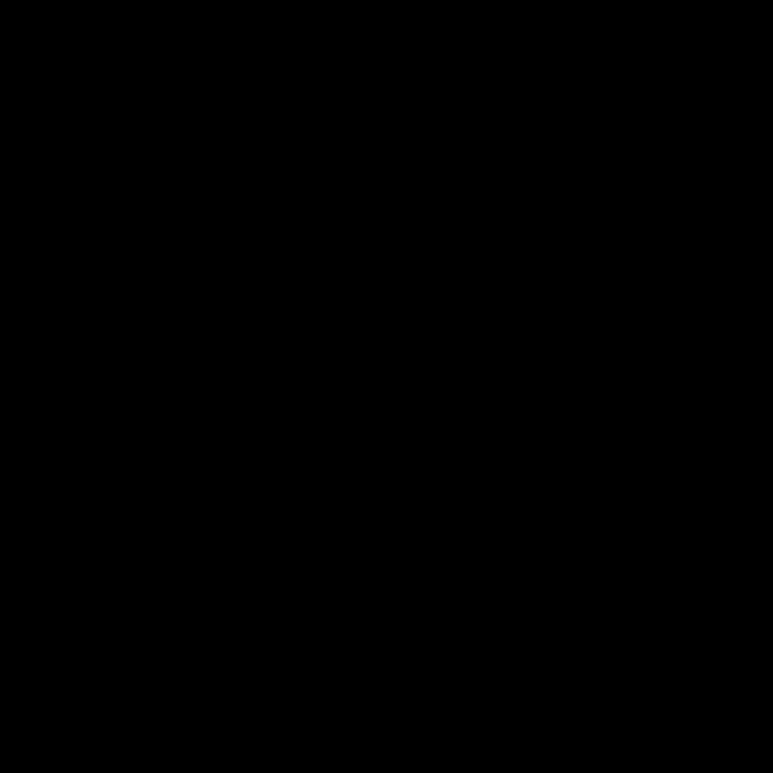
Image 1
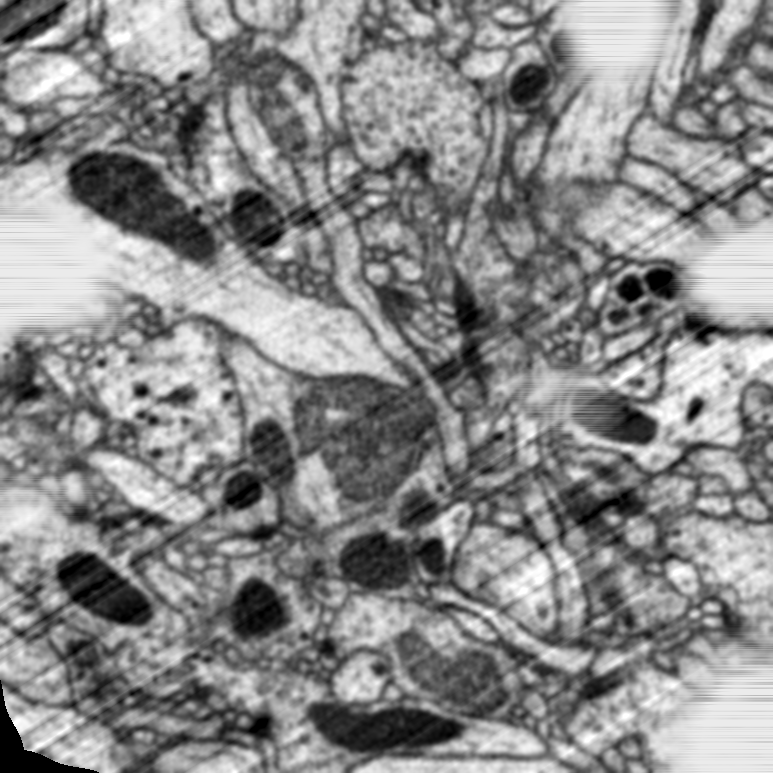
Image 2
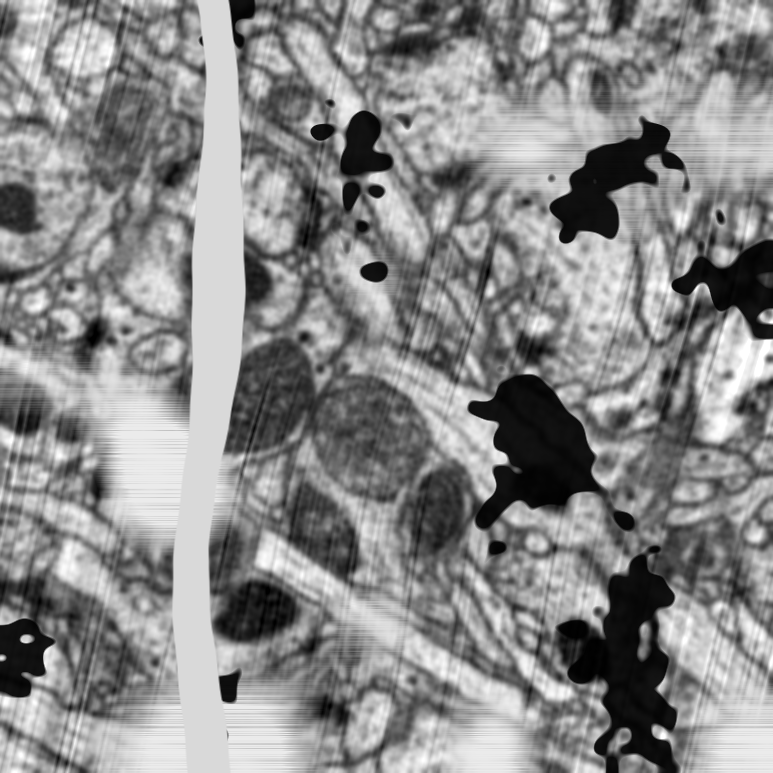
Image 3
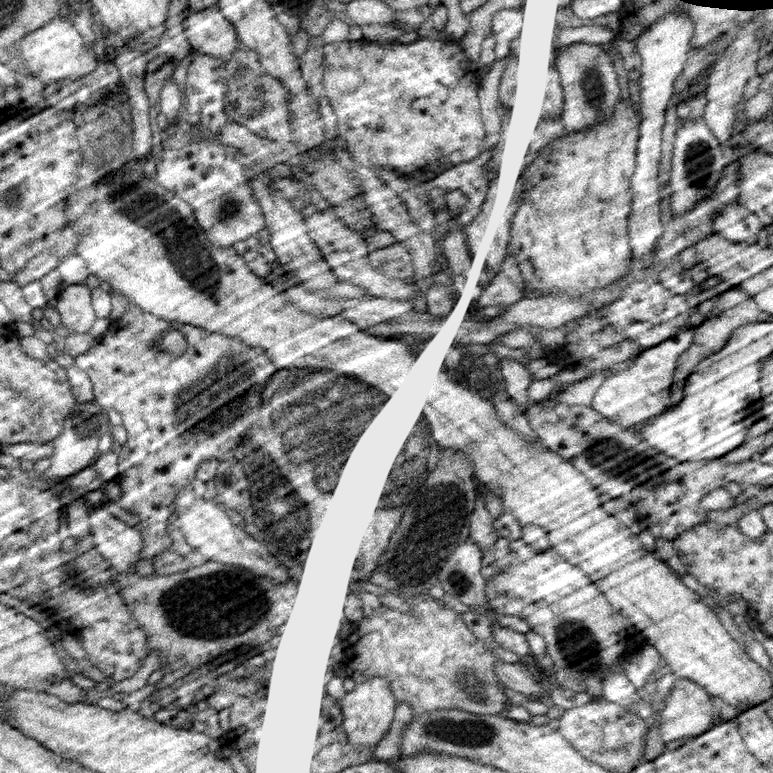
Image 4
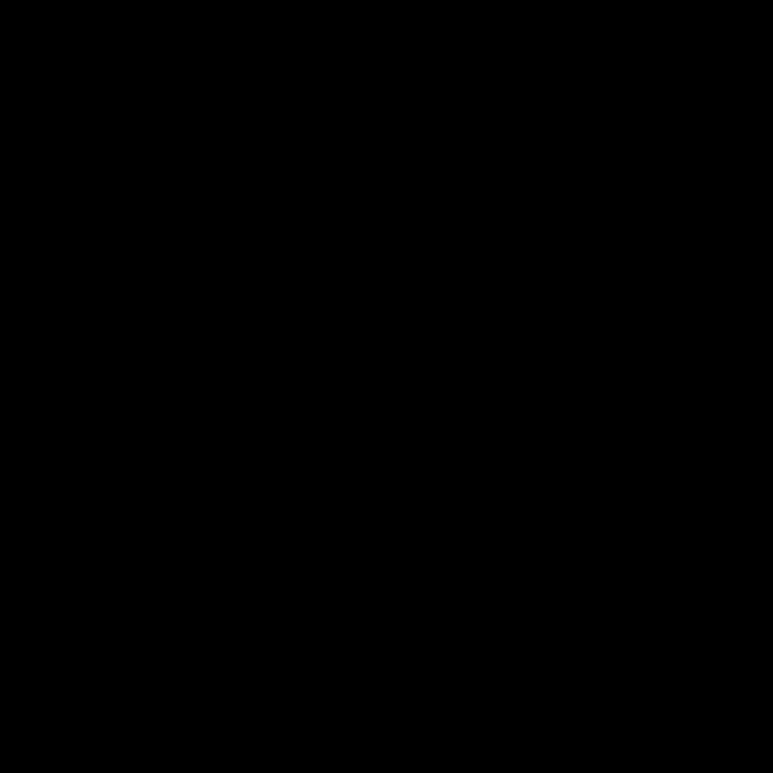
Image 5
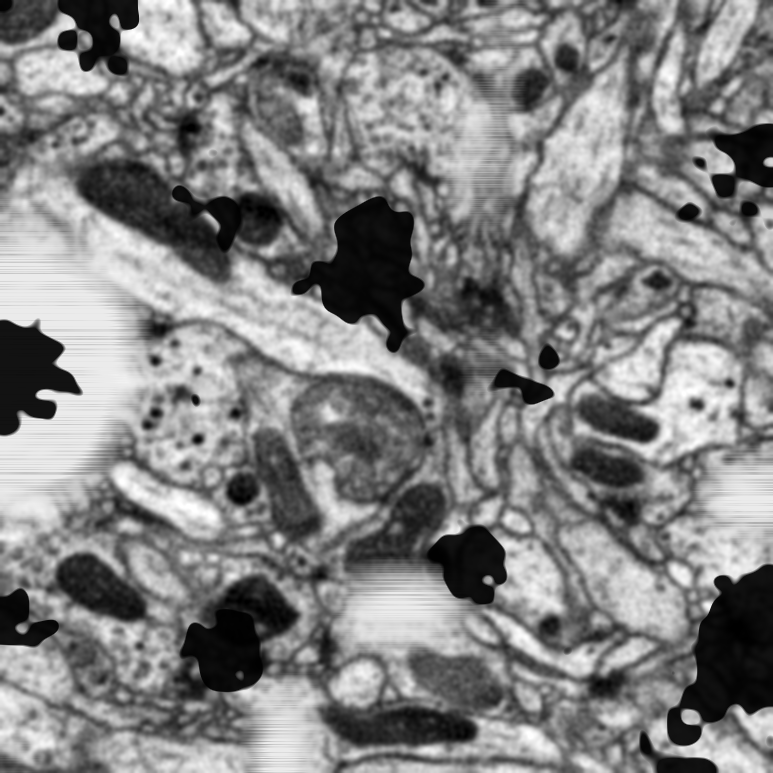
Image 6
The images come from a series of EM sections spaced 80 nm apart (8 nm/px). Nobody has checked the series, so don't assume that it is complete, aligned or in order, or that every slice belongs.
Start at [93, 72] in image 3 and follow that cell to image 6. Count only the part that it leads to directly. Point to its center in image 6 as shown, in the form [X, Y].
[68, 69]

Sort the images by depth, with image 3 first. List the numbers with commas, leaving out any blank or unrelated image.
3, 4, 6, 2

